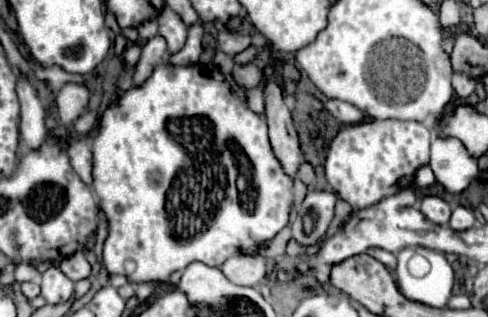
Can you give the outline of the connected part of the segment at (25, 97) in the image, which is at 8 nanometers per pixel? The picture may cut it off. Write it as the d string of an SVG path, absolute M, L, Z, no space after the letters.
M21 79L17 81L17 95L21 105L21 141L29 151L35 151L47 139L45 107L41 107L41 99L33 95L33 87L29 87L29 83L21 83Z

